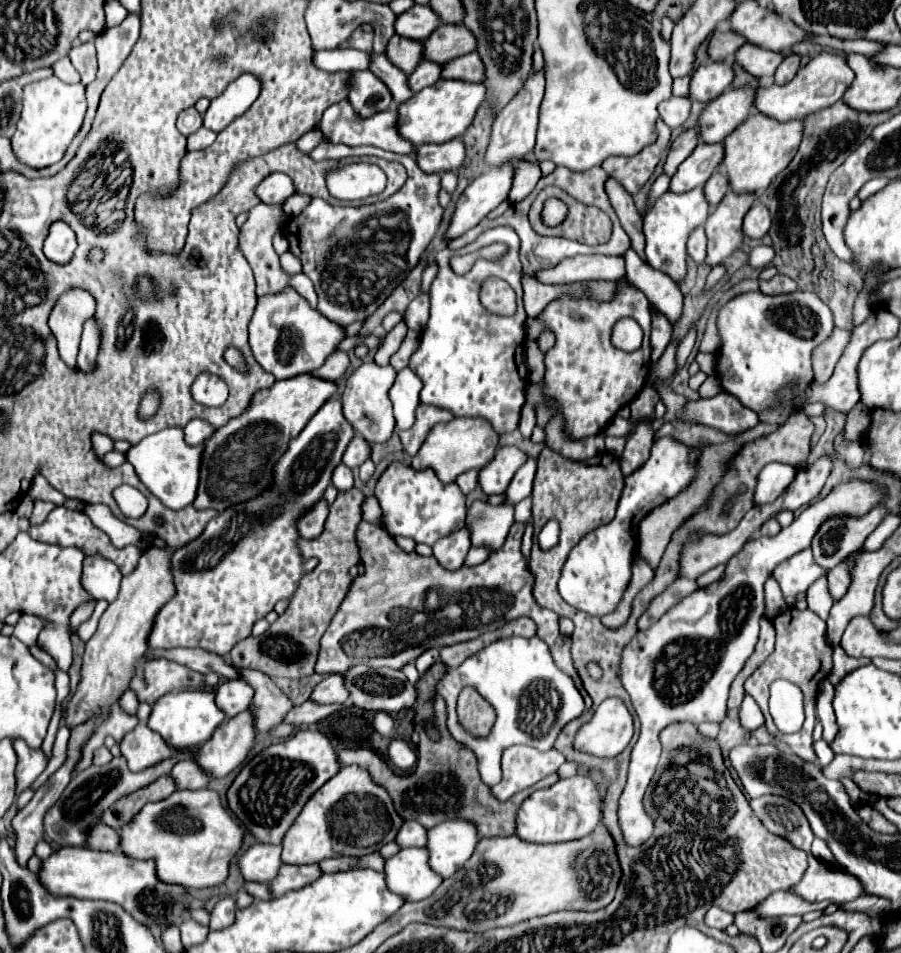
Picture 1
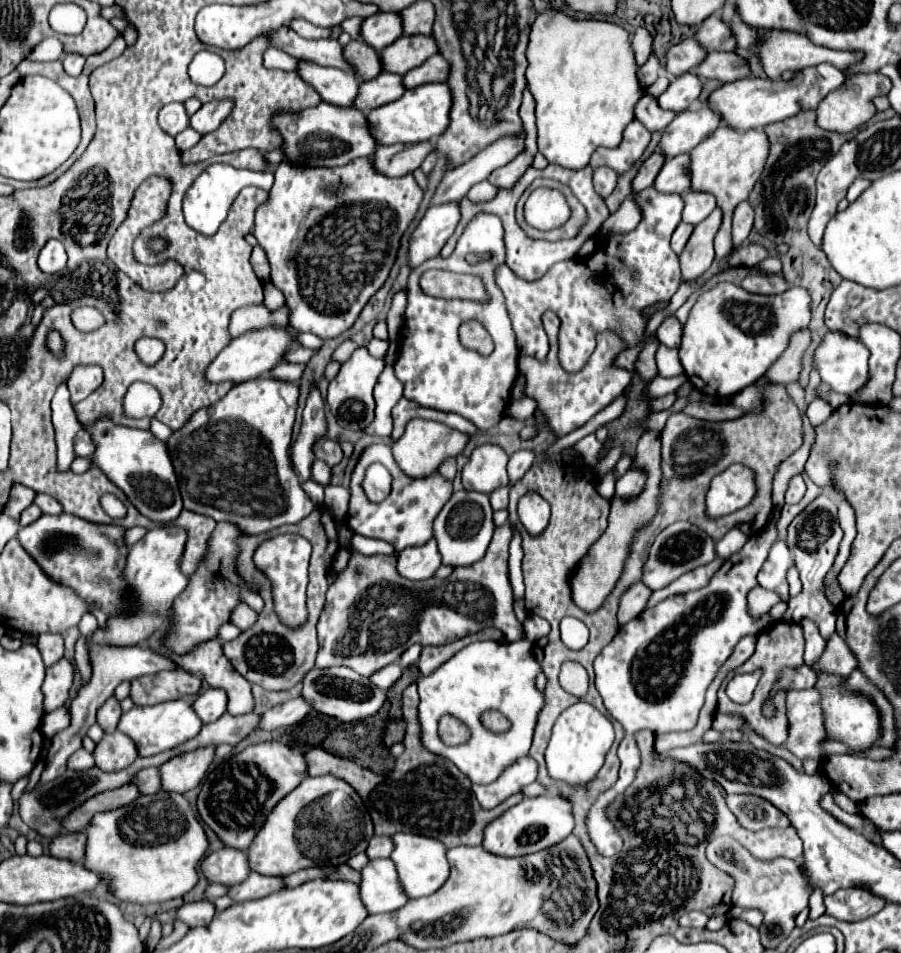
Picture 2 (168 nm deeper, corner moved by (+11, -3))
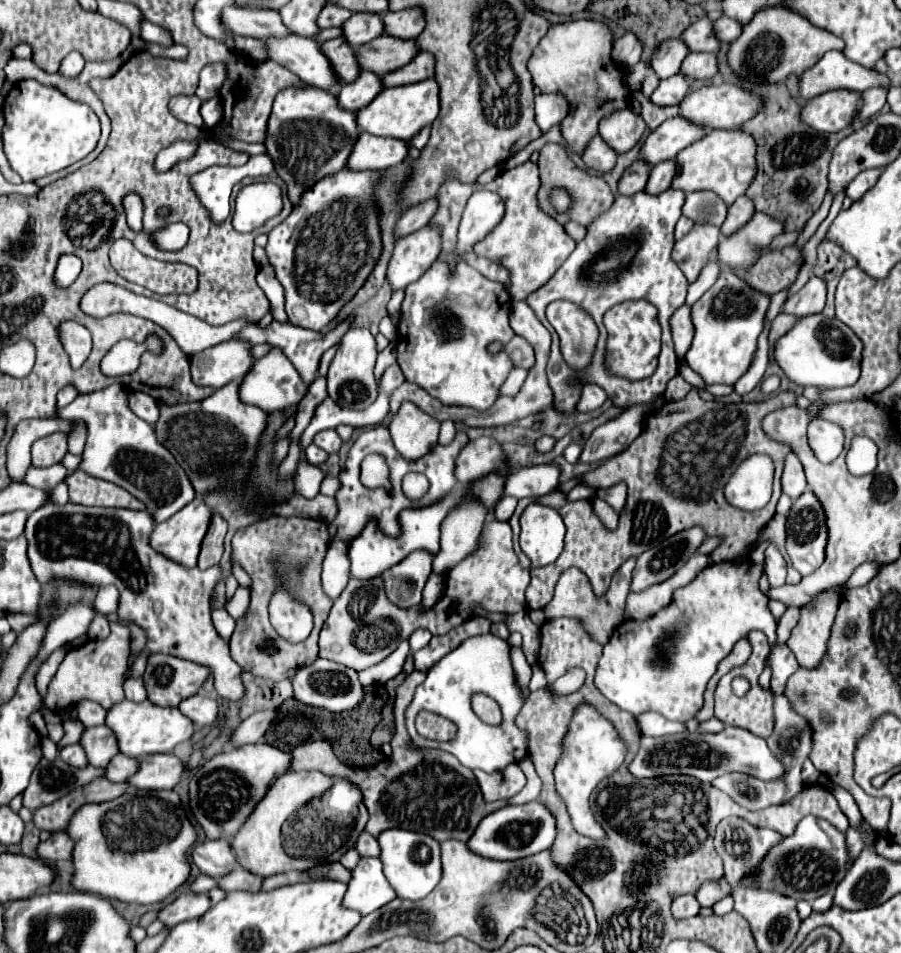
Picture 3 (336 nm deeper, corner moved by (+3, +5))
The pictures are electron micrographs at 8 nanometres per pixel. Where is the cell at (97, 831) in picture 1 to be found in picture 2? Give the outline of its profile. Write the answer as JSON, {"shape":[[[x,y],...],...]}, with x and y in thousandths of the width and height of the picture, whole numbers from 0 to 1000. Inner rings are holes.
{"shape":[[[72,874],[57,882],[54,895],[77,903],[94,903],[94,874]]]}

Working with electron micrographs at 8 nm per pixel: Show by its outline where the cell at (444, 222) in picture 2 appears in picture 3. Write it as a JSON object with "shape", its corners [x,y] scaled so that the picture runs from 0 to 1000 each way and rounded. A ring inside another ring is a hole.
{"shape":[[[465,240],[441,253],[430,278],[430,297],[434,305],[450,303],[463,295],[489,265],[489,247],[485,240]]]}

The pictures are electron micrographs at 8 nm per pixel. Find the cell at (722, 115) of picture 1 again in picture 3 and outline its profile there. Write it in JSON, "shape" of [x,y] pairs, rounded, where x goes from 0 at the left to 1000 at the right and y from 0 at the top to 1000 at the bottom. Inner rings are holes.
{"shape":[[[747,123],[720,140],[709,158],[709,167],[714,167],[720,175],[740,167],[749,167],[756,156],[776,148],[780,140],[782,140],[780,133],[769,131],[758,123]]]}

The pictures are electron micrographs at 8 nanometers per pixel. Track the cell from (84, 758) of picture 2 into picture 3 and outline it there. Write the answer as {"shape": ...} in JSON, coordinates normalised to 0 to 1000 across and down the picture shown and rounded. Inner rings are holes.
{"shape":[[[72,782],[65,788],[65,794],[74,803],[81,803],[81,805],[94,805],[97,803],[97,794],[94,794],[94,788],[92,788],[90,782]]]}

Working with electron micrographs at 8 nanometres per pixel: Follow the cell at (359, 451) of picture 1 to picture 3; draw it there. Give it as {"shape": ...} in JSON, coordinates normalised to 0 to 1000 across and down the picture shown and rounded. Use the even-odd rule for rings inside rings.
{"shape":[[[363,450],[363,452],[352,454],[352,459],[350,459],[347,465],[352,465],[352,469],[361,471],[363,475],[374,475],[381,463],[378,463],[378,459],[370,450]]]}

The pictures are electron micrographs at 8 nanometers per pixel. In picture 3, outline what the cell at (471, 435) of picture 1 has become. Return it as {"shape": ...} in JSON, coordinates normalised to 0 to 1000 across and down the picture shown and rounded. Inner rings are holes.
{"shape":[[[447,421],[432,442],[432,454],[438,471],[450,482],[465,482],[485,467],[487,442],[463,429],[456,421]]]}

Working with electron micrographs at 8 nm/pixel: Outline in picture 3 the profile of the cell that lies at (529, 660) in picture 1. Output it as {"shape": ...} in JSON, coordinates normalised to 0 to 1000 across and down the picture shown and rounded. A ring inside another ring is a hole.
{"shape":[[[541,664],[541,666],[521,668],[516,675],[512,675],[505,683],[501,683],[496,689],[492,689],[485,698],[481,698],[474,704],[474,712],[463,721],[458,736],[450,744],[450,761],[461,782],[492,786],[505,792],[512,799],[512,803],[516,803],[523,809],[534,807],[538,811],[549,811],[560,807],[567,801],[574,801],[585,792],[585,769],[569,759],[580,738],[583,738],[583,729],[572,719],[563,673]],[[527,725],[536,725],[554,738],[558,746],[556,761],[541,761],[525,748],[523,729]],[[469,744],[501,754],[509,763],[505,775],[496,780],[487,780],[487,778],[467,773],[461,767],[461,750]]]}

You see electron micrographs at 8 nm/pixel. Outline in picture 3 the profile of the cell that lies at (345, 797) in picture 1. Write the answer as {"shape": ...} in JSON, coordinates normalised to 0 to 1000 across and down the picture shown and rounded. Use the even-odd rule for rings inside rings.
{"shape":[[[321,809],[303,824],[299,826],[299,834],[292,836],[290,845],[283,845],[281,853],[276,855],[276,861],[254,880],[259,887],[259,895],[263,899],[263,906],[287,918],[287,920],[301,920],[307,916],[319,916],[319,914],[339,914],[350,908],[358,906],[372,906],[383,897],[385,891],[390,891],[396,882],[396,878],[403,874],[407,864],[407,849],[403,845],[403,834],[401,830],[376,815],[363,815],[354,809]]]}

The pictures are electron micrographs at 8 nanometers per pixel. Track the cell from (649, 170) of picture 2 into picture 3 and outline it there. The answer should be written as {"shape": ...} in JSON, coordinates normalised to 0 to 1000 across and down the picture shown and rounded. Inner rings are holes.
{"shape":[[[716,169],[700,171],[687,188],[687,205],[698,207],[707,200],[714,200],[716,192],[718,192],[718,186],[720,186],[720,173]]]}

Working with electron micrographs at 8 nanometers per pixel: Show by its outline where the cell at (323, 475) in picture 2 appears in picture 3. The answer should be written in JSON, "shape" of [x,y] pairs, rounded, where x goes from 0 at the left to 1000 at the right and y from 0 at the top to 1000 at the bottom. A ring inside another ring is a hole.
{"shape":[[[343,467],[343,469],[341,469],[341,473],[339,473],[339,480],[341,480],[341,484],[343,484],[343,486],[354,488],[354,486],[358,486],[358,484],[363,482],[363,475],[361,475],[358,471],[354,471],[352,467]]]}

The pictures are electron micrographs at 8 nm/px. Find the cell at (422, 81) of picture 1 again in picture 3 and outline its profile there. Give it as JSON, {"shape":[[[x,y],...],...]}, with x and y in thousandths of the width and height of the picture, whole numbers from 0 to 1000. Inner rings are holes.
{"shape":[[[401,75],[392,87],[378,89],[374,98],[374,108],[383,116],[398,116],[401,112],[407,112],[410,106],[414,106],[423,93],[425,93],[423,81],[410,75]]]}

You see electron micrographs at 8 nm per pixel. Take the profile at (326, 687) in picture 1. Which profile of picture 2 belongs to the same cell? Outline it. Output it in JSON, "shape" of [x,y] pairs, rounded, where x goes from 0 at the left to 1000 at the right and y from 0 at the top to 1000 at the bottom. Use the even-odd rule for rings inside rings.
{"shape":[[[336,731],[323,733],[319,738],[312,738],[290,750],[290,765],[303,767],[310,763],[321,763],[332,759],[336,752],[341,752],[347,746],[347,738],[339,736]]]}

